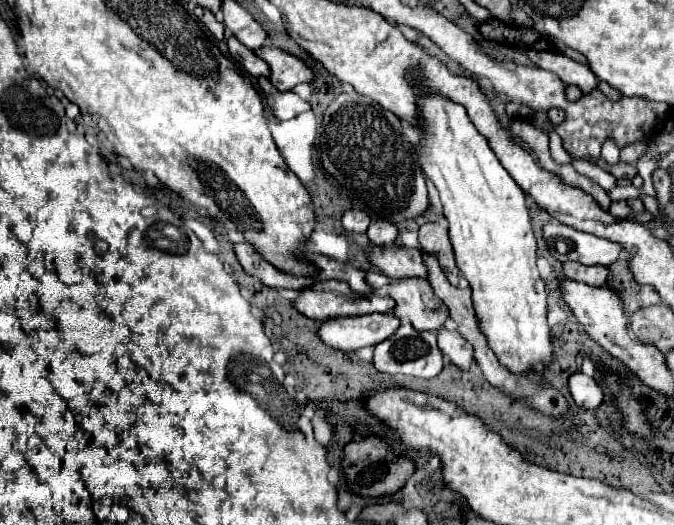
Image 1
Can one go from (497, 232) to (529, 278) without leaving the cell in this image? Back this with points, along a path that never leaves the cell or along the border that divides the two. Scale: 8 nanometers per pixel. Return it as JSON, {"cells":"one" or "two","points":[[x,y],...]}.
{"cells":"one","points":[[516,249]]}

